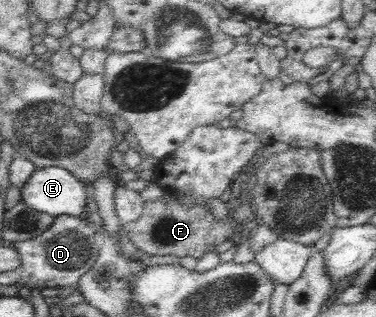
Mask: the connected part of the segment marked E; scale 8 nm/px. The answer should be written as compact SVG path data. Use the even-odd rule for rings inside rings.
M63 167L36 168L21 191L21 199L28 207L40 213L48 214L52 217L68 215L90 223L88 217L86 217L86 207L88 205L86 186L75 175L72 175L71 171L66 171Z

